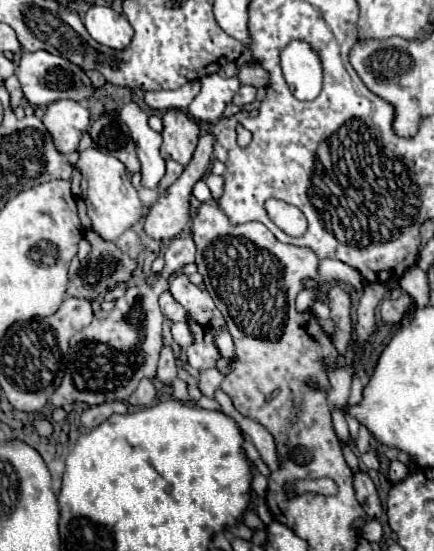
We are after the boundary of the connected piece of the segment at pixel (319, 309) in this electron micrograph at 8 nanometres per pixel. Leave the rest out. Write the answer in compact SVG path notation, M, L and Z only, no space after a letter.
M317 299L317 301L313 303L311 311L313 311L313 315L319 319L319 323L323 325L325 333L327 333L329 337L333 337L333 323L331 323L331 317L329 317L329 305L327 305L327 301Z

